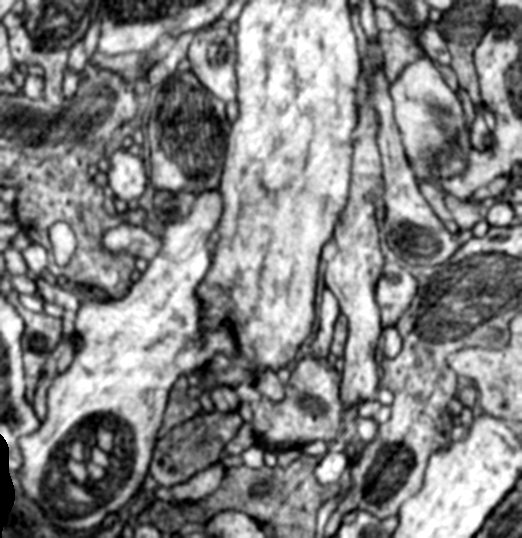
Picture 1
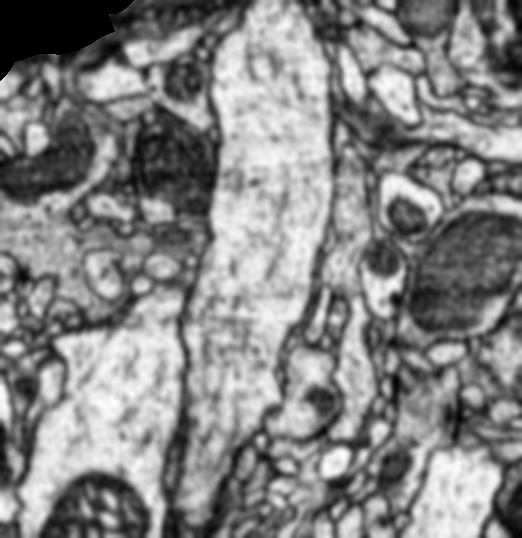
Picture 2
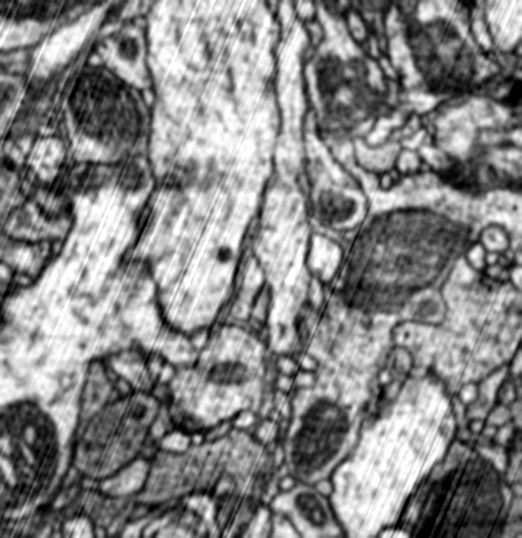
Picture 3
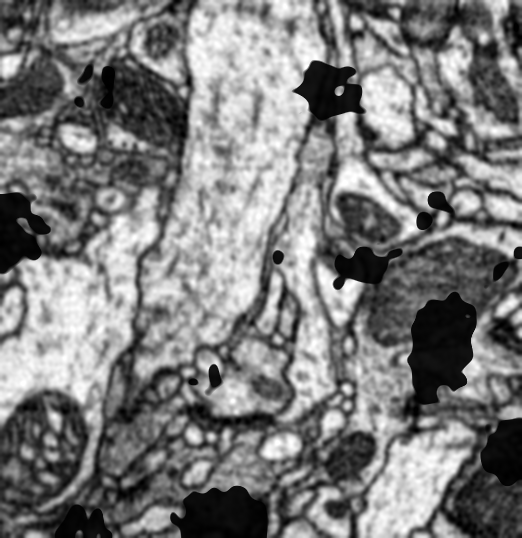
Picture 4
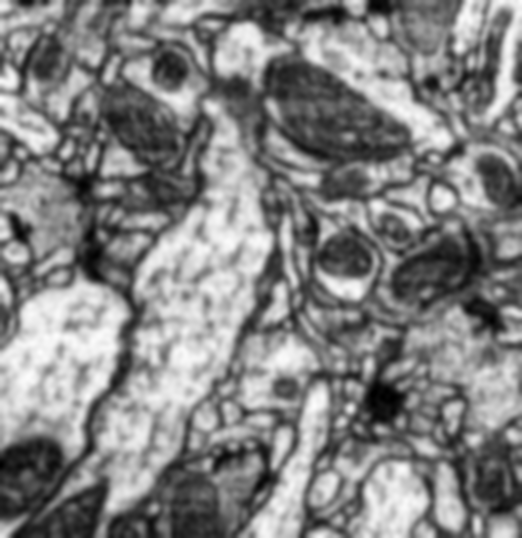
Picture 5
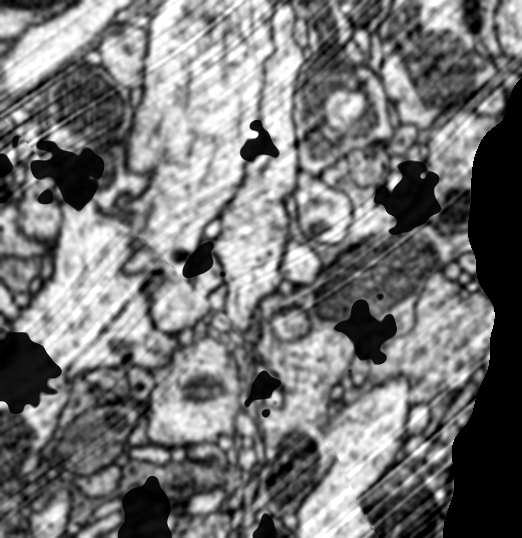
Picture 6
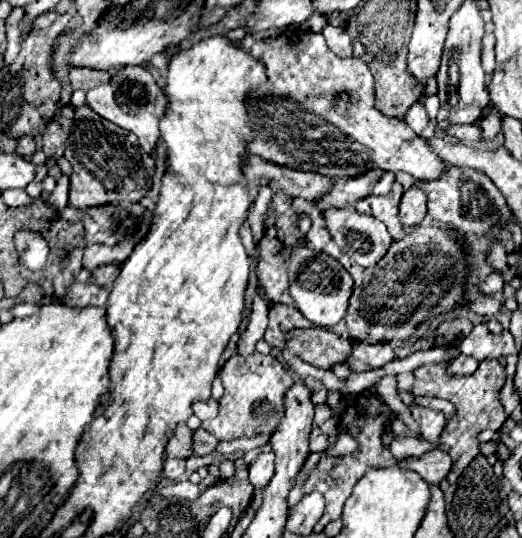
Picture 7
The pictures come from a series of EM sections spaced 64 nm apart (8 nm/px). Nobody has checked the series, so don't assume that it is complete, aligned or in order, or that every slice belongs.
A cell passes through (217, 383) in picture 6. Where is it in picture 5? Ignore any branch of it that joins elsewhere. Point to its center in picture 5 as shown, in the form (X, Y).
(277, 366)

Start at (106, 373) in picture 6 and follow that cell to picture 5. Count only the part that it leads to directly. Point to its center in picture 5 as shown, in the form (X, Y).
(206, 418)

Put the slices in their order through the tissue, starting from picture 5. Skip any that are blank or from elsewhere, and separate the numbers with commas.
5, 7, 2, 4, 1, 3, 6

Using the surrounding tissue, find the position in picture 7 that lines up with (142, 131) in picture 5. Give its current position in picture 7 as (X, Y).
(108, 161)

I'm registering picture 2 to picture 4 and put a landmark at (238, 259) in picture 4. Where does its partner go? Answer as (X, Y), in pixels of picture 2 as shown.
(282, 278)

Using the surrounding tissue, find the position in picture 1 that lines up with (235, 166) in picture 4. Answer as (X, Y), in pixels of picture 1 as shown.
(272, 189)

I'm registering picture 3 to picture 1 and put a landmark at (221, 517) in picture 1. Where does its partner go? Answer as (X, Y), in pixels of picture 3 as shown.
(152, 508)

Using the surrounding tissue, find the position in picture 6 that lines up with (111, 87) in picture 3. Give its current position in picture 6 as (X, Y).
(100, 84)

